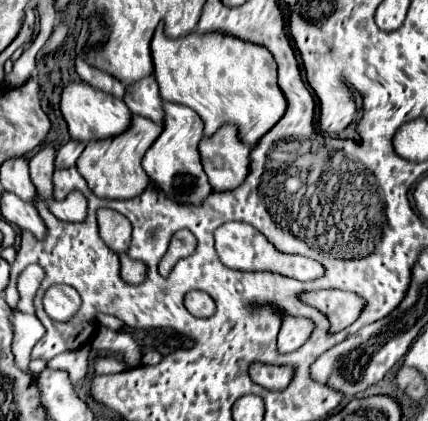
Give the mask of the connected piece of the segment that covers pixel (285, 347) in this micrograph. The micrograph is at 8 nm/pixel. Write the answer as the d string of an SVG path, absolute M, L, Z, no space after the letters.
M284 318L280 330L280 350L292 352L300 348L312 332L312 322L306 318Z

